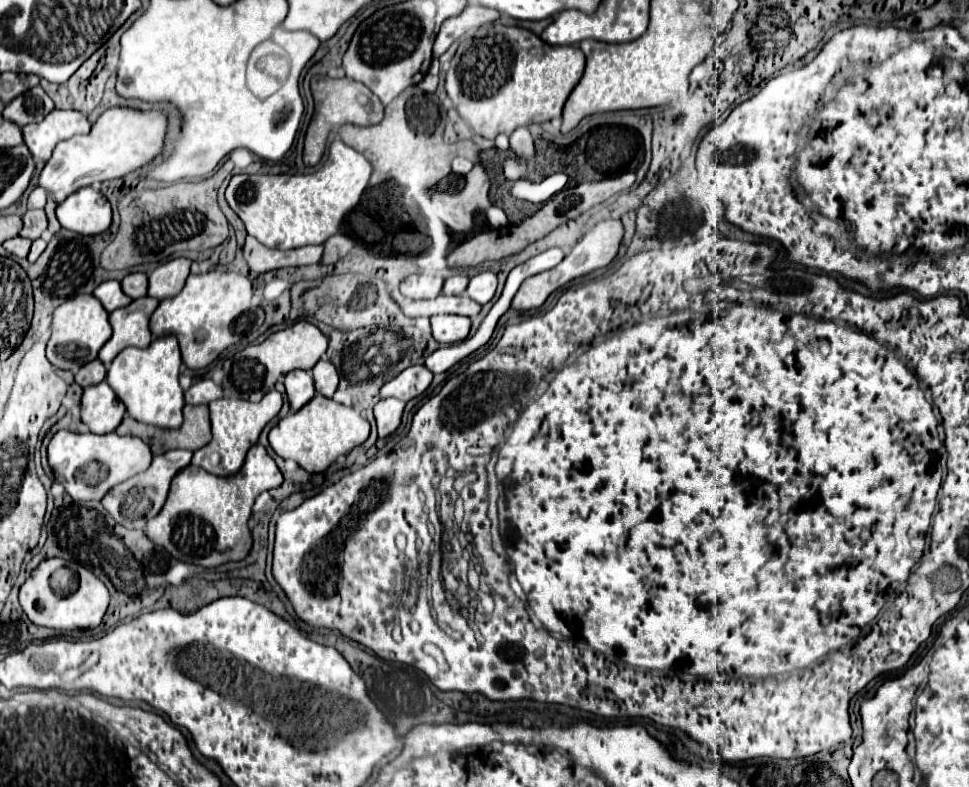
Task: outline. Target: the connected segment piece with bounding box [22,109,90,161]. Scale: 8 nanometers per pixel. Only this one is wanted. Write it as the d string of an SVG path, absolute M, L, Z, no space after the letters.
M54 109L42 123L32 123L22 129L24 143L34 155L34 159L48 161L54 147L74 135L86 135L90 131L88 119L78 111Z

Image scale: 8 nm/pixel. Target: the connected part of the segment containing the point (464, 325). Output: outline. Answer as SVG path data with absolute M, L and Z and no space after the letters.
M434 315L430 321L432 321L432 335L442 345L464 341L470 333L470 319L468 317Z

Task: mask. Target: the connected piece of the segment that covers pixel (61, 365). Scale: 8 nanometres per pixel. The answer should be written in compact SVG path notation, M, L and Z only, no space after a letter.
M78 295L54 311L52 337L46 347L46 357L56 369L68 369L76 373L82 365L98 357L102 345L112 337L108 313L94 295Z

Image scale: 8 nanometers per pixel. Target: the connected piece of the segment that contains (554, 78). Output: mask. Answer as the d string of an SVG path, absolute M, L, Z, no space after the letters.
M490 23L470 31L462 39L450 63L450 71L446 75L446 93L452 99L454 107L458 109L460 117L470 123L476 135L486 139L496 139L496 135L500 133L510 135L516 127L530 123L544 123L554 117L560 117L568 95L578 85L584 73L584 63L586 57L578 47L548 45L528 29Z

